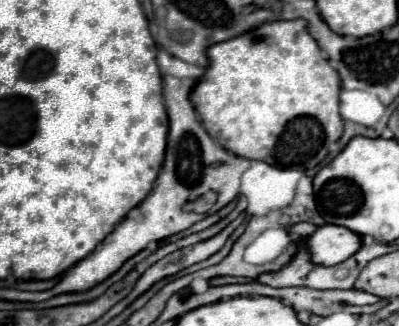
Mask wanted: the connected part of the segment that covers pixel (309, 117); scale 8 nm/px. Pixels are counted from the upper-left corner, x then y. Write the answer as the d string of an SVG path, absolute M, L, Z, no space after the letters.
M296 19L260 25L254 33L244 33L242 37L208 47L208 59L210 65L190 99L202 117L204 129L230 153L280 169L296 167L306 171L316 167L328 155L330 145L340 139L344 121L338 113L338 73L330 69L316 41L306 33L306 21Z

